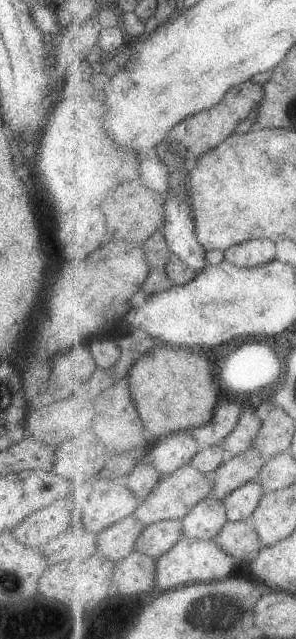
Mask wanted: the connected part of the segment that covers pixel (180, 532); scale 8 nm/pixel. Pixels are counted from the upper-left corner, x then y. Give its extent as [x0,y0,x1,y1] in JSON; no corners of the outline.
[137,520,184,558]

